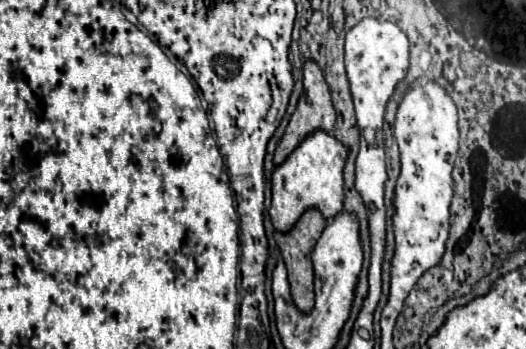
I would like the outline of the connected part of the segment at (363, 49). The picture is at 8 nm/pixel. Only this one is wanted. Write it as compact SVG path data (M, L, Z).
M364 18L346 32L344 50L346 50L344 62L346 62L346 72L348 72L348 80L350 80L354 106L356 106L358 128L360 130L372 128L378 134L382 134L386 102L392 96L394 86L408 72L408 38L398 28L398 24L394 24L390 20Z

